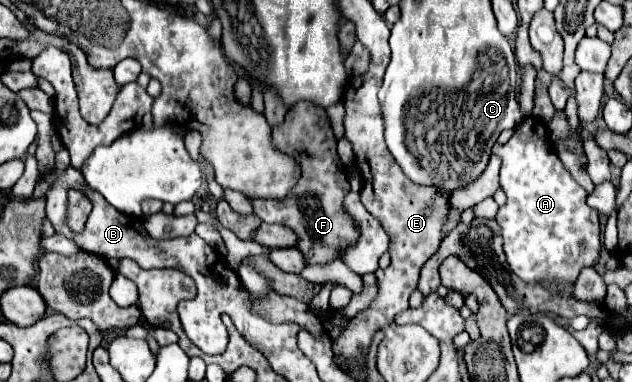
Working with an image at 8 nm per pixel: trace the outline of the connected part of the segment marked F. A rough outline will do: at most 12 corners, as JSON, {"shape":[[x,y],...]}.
{"shape":[[298,102],[274,146],[302,168],[284,200],[254,214],[298,234],[308,264],[358,240],[324,108]]}

